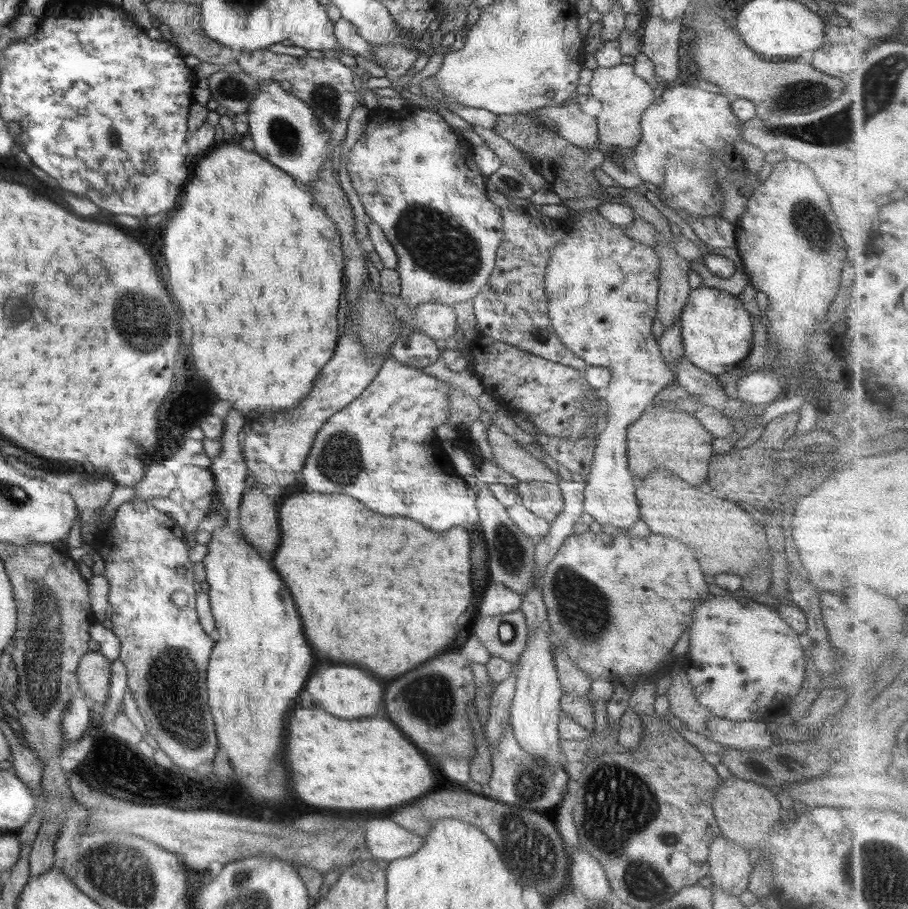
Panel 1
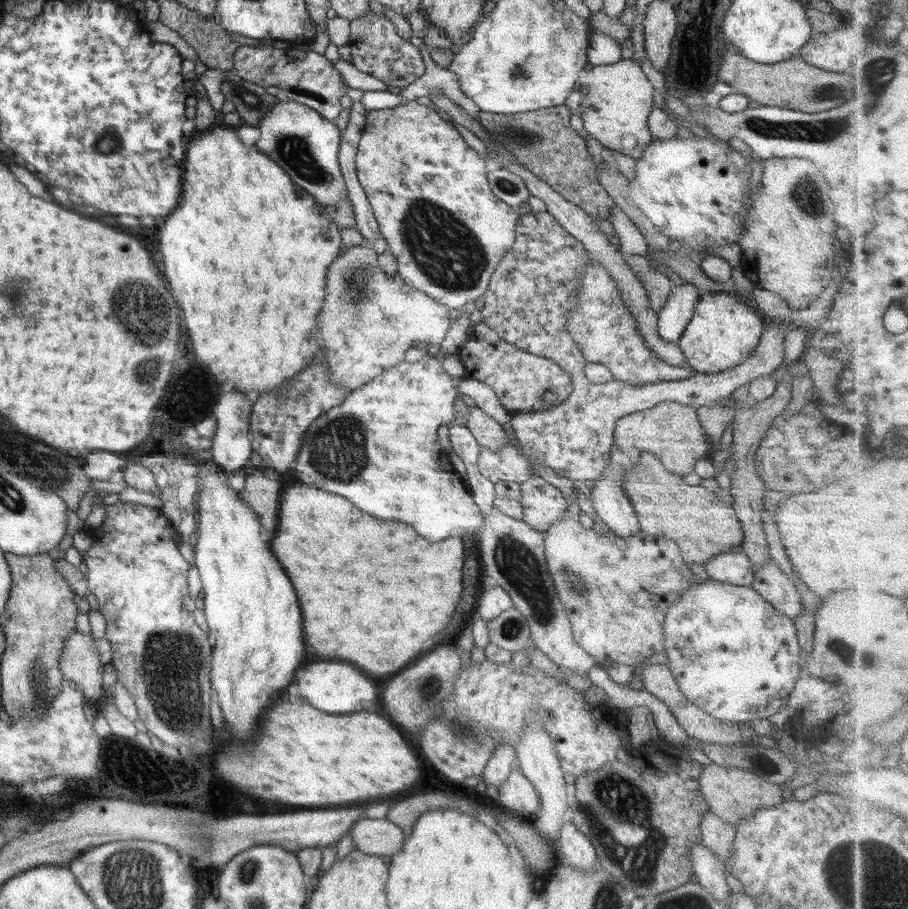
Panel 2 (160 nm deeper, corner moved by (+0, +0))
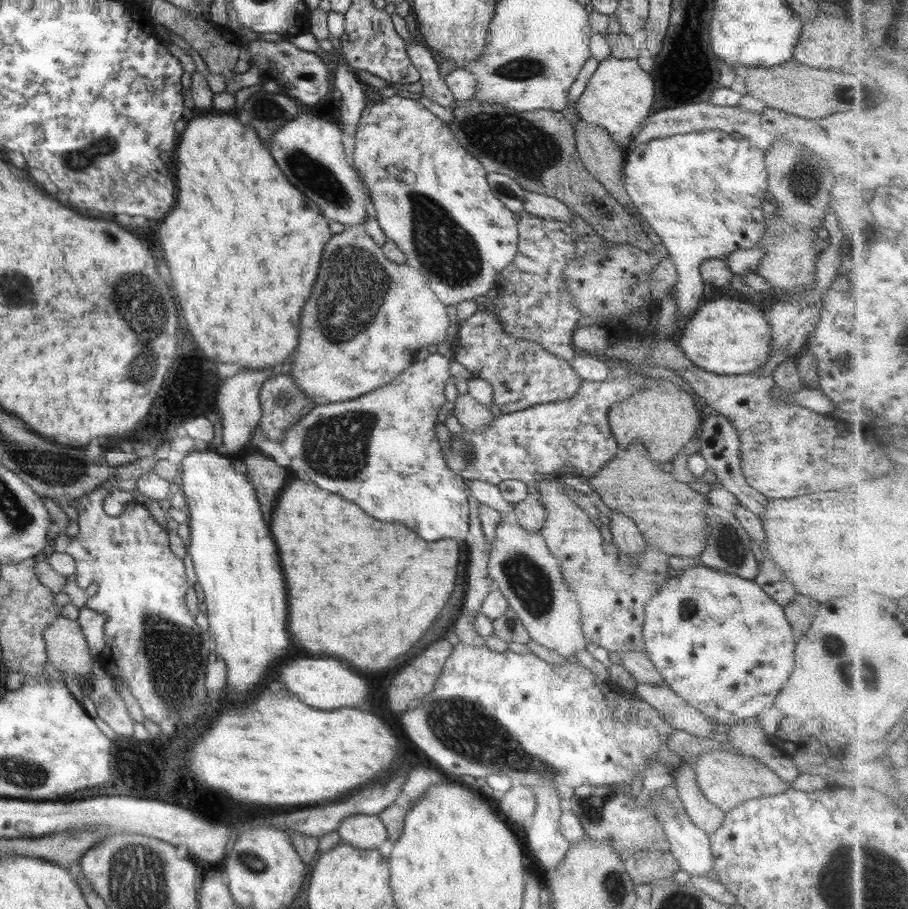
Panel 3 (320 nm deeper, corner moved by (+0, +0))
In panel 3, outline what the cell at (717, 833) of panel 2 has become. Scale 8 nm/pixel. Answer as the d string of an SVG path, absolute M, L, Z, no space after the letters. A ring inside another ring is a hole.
M682 760L675 769L674 783L683 808L697 828L710 836L724 824L725 812L703 795L692 764Z

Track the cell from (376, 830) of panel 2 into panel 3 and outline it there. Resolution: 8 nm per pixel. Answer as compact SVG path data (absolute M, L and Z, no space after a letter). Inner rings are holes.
M377 815L348 816L338 826L341 841L362 850L376 849L387 840L386 825Z

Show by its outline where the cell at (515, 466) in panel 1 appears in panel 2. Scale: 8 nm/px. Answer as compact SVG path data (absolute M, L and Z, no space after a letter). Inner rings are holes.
M469 406L468 414L463 417L466 419L466 425L475 436L481 447L489 448L498 452L509 443L508 435L502 425L488 416L481 408Z

